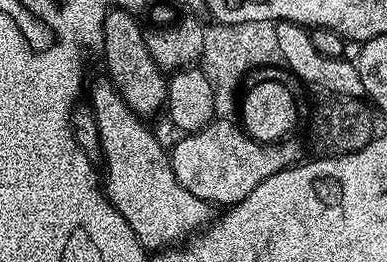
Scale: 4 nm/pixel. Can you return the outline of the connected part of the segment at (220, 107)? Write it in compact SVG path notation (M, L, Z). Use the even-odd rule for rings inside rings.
M244 21L207 26L198 65L212 86L215 118L233 120L237 116L240 109L238 87L246 73L280 62L280 45L277 42L275 22Z

